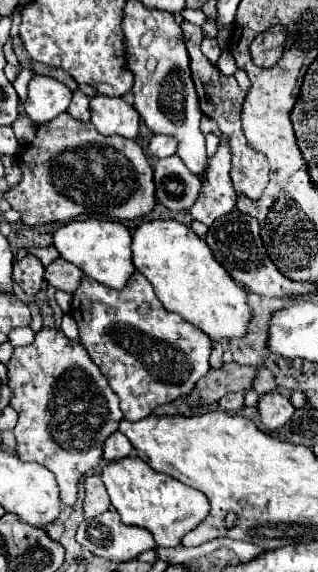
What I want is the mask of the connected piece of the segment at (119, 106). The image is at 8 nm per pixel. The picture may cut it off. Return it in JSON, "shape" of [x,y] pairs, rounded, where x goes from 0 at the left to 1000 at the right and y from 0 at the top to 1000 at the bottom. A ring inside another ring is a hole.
{"shape":[[[299,163],[286,170],[286,215],[324,236],[381,236],[399,243],[425,243],[437,233],[437,198],[406,177],[387,170],[336,170],[324,163]]]}

